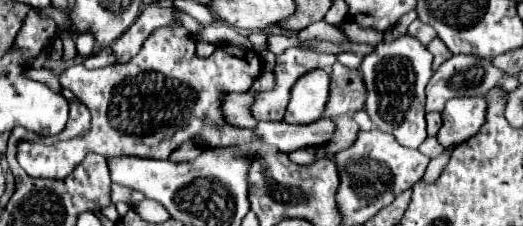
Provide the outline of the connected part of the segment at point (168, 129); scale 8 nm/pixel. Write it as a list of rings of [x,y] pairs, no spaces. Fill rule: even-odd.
[[[168,25],[164,29],[156,29],[142,45],[138,57],[124,65],[108,65],[102,69],[86,69],[82,63],[76,63],[62,71],[60,85],[70,89],[92,113],[92,129],[84,137],[76,137],[70,141],[58,141],[52,145],[22,141],[18,145],[18,163],[32,177],[66,177],[74,165],[86,157],[86,153],[94,151],[100,155],[136,155],[136,157],[152,157],[152,159],[168,159],[168,155],[178,149],[188,139],[202,139],[202,129],[206,125],[208,113],[204,109],[220,111],[222,115],[222,95],[230,91],[246,91],[250,89],[250,81],[255,81],[262,70],[260,55],[252,49],[242,49],[236,45],[220,45],[210,57],[196,55],[196,41],[182,25]]]

